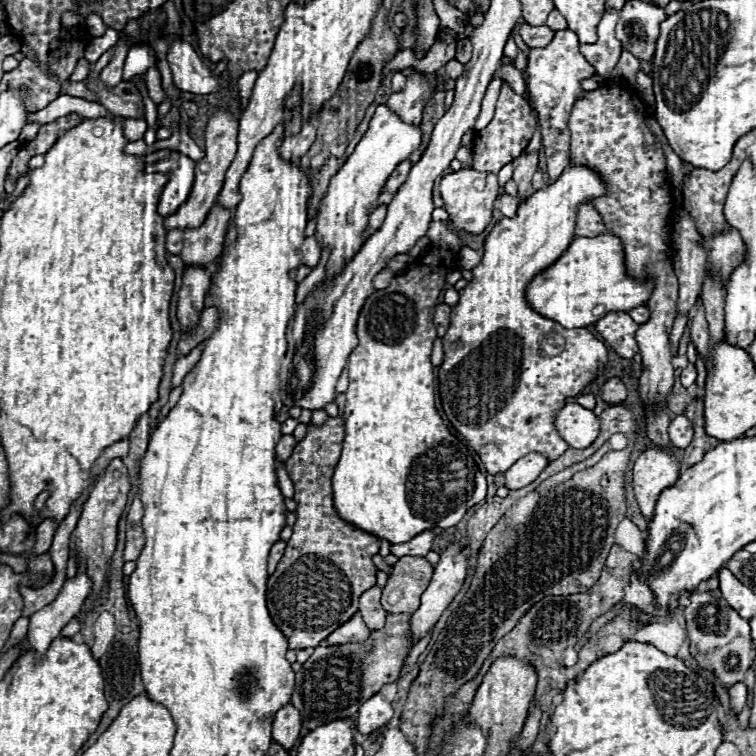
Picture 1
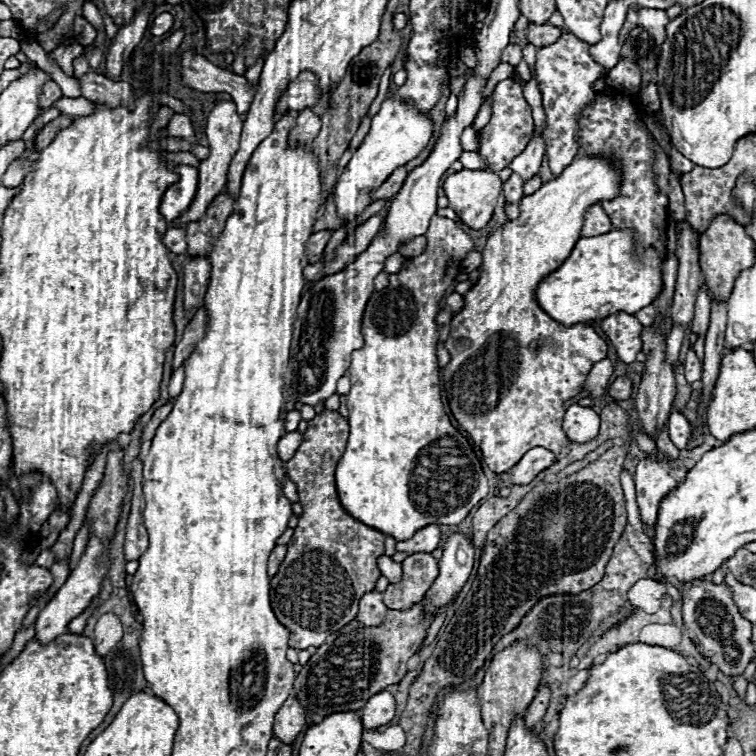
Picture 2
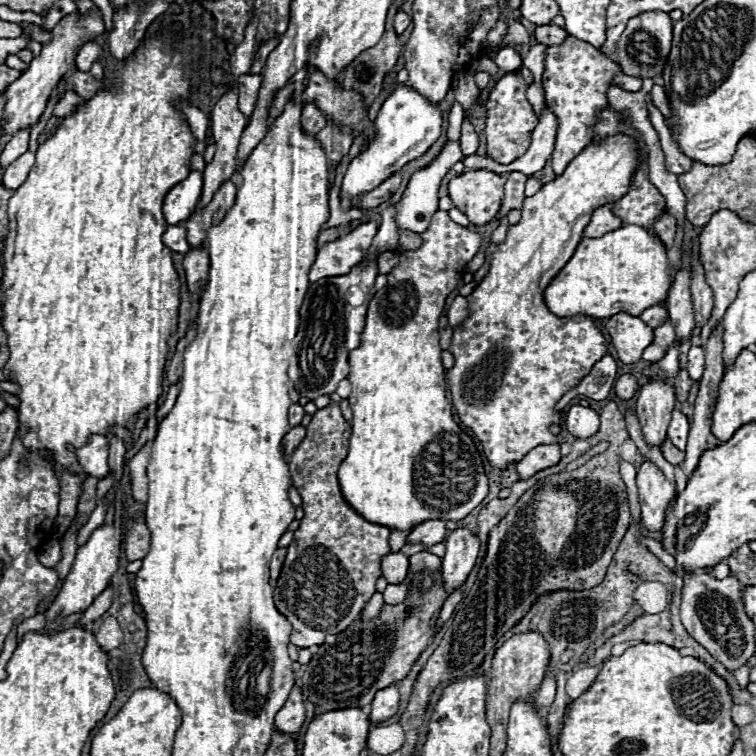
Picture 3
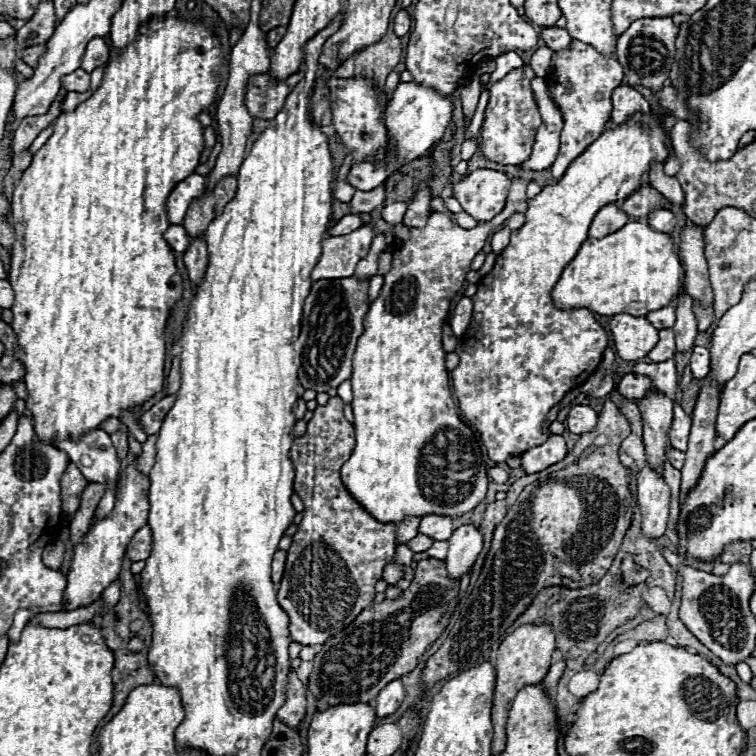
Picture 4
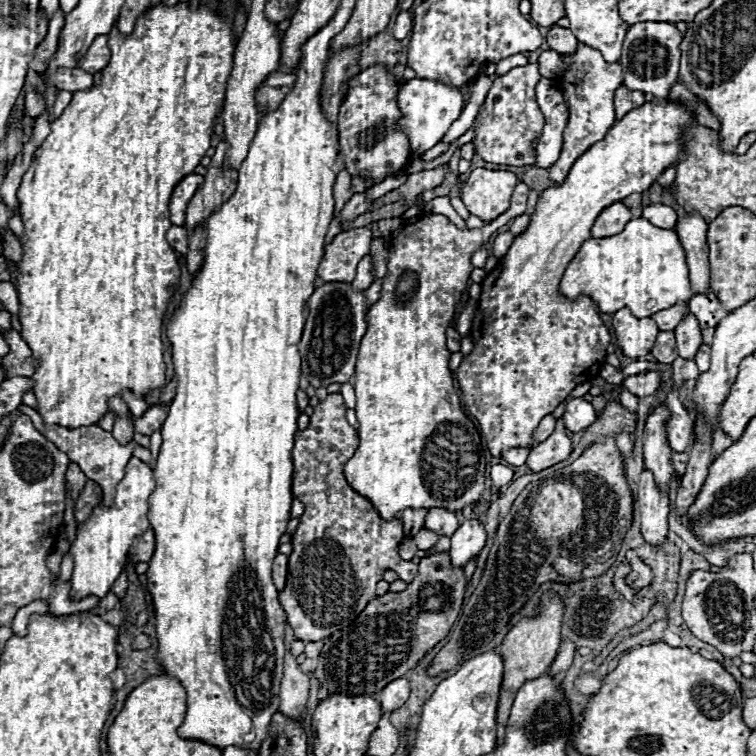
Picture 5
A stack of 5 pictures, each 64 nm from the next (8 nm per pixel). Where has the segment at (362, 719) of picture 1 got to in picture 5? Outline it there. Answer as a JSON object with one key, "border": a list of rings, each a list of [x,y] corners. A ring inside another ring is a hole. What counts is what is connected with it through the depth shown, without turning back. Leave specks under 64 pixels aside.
{"border":[[[398,678],[398,680],[392,680],[390,684],[386,684],[386,688],[378,694],[382,712],[398,710],[408,700],[408,694],[410,694],[410,686],[408,686],[406,678]]]}

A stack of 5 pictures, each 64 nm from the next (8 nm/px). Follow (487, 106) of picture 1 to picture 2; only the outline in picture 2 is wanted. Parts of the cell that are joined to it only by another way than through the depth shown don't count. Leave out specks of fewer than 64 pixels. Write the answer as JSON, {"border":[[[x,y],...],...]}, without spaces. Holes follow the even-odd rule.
{"border":[[[488,96],[486,100],[484,100],[484,104],[482,104],[482,108],[480,108],[480,112],[478,112],[478,120],[474,120],[474,130],[482,130],[488,122],[490,122],[490,112],[492,112],[492,106],[490,106],[490,102],[492,102],[492,98]]]}

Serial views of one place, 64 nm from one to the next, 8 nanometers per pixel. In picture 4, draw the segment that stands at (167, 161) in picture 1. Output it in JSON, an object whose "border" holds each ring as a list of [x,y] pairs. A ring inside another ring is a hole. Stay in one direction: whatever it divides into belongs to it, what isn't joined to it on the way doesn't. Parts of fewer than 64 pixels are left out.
{"border":[[[192,174],[186,180],[182,180],[182,184],[176,184],[176,188],[170,192],[168,202],[166,202],[170,224],[182,224],[188,212],[188,206],[198,196],[202,196],[204,188],[206,188],[206,178],[200,174]]]}

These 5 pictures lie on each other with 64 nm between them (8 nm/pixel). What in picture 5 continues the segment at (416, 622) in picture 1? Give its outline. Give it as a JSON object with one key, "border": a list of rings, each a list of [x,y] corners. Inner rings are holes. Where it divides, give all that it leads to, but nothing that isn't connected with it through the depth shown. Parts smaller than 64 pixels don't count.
{"border":[[[466,520],[454,534],[452,534],[452,546],[450,546],[450,562],[454,568],[464,568],[472,558],[480,554],[486,542],[486,532],[480,522]]]}

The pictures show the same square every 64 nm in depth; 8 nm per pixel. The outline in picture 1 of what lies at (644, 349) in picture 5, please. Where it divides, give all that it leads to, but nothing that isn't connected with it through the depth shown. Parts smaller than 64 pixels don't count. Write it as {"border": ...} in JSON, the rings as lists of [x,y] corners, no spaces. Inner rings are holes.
{"border":[[[608,312],[596,322],[596,332],[618,356],[626,360],[632,360],[632,356],[638,352],[638,344],[634,340],[636,330],[638,324],[626,312]]]}

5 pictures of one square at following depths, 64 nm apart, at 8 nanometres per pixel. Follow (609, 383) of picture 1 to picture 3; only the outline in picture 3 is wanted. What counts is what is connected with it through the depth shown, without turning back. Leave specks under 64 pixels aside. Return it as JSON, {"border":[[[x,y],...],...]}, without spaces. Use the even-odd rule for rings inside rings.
{"border":[[[632,374],[620,376],[616,380],[616,384],[614,384],[614,392],[616,392],[616,396],[620,400],[630,400],[636,394],[636,390],[638,390],[638,382],[636,382],[636,378]]]}

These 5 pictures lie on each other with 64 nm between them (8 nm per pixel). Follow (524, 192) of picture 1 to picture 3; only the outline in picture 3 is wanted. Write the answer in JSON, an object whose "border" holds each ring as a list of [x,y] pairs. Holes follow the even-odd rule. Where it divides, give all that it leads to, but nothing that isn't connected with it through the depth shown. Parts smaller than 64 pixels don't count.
{"border":[[[544,108],[538,126],[532,132],[530,148],[526,150],[524,156],[508,164],[506,170],[516,170],[526,176],[540,172],[544,164],[550,160],[550,154],[554,150],[554,140],[556,140],[556,118],[548,108]]]}

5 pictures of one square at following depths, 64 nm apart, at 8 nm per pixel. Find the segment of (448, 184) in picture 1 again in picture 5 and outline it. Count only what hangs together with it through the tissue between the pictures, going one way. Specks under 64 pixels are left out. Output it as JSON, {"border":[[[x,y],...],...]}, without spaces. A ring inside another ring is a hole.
{"border":[[[476,168],[460,188],[460,198],[470,214],[490,222],[508,210],[516,184],[518,178],[512,172]]]}

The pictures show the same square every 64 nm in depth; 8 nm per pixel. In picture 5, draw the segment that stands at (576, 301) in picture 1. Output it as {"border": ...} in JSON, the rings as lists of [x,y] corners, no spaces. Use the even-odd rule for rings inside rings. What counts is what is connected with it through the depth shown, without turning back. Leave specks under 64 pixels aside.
{"border":[[[646,218],[630,220],[620,234],[586,240],[562,276],[560,294],[568,300],[588,296],[604,314],[630,308],[638,318],[648,318],[694,296],[676,232],[656,228]]]}

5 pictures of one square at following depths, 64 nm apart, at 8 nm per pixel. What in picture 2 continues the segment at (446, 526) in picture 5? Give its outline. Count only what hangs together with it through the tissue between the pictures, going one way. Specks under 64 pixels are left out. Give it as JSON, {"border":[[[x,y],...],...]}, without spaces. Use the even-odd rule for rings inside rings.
{"border":[[[430,524],[430,526],[420,528],[410,540],[398,542],[396,550],[398,552],[406,552],[406,554],[432,552],[438,546],[438,540],[440,540],[440,526],[438,524]]]}

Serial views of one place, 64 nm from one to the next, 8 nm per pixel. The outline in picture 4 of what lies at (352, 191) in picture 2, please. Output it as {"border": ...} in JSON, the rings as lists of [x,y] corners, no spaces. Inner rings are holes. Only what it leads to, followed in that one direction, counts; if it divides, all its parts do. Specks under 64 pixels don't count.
{"border":[[[400,82],[382,114],[382,124],[386,124],[386,130],[388,130],[386,152],[380,150],[374,156],[376,162],[352,164],[352,168],[346,176],[346,182],[354,190],[372,190],[372,188],[380,186],[382,182],[386,182],[388,176],[392,176],[404,164],[424,156],[444,136],[444,130],[452,122],[452,110],[454,110],[454,106],[452,106],[452,100],[448,100],[448,96],[442,96],[442,94],[434,92],[432,88],[418,86],[414,82]]]}

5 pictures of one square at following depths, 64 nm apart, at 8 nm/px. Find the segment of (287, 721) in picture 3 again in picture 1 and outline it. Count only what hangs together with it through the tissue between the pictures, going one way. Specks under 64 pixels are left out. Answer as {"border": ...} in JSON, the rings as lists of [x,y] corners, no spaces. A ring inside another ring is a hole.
{"border":[[[286,704],[284,708],[280,708],[276,712],[274,724],[272,724],[272,738],[274,742],[278,742],[282,748],[292,748],[294,742],[298,740],[300,734],[300,712],[292,706]]]}

